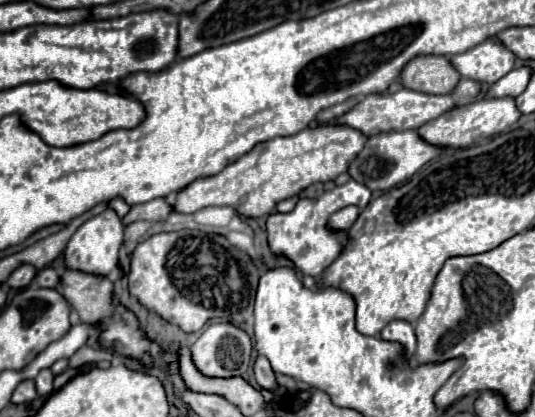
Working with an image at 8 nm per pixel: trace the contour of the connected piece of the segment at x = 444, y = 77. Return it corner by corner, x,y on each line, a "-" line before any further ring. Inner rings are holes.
418,56
404,66
400,78
406,88
424,94
450,94
460,82
458,70
446,56

